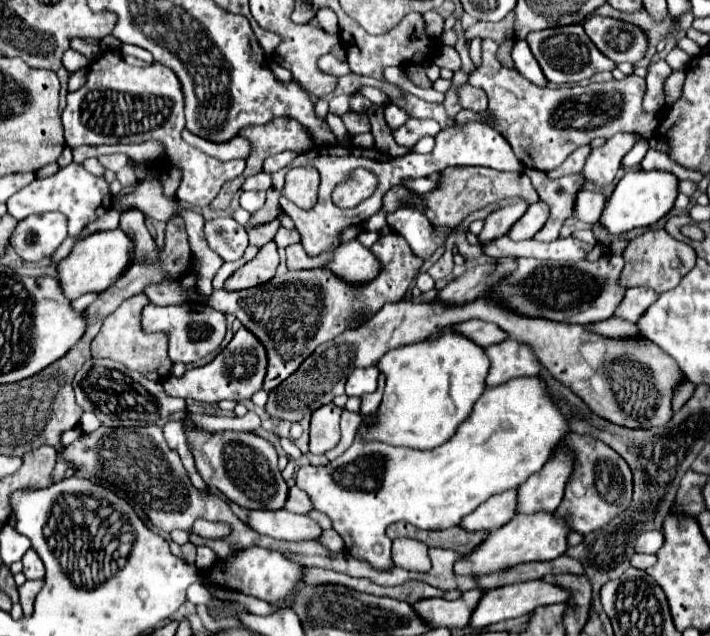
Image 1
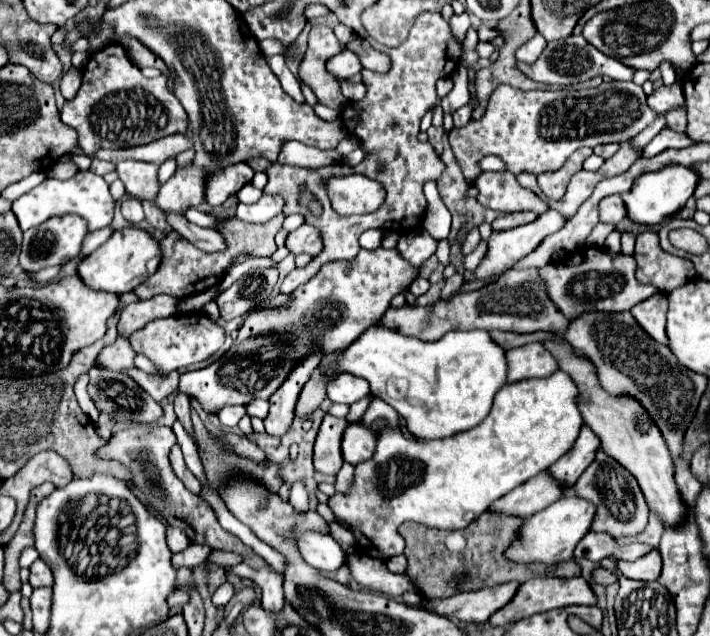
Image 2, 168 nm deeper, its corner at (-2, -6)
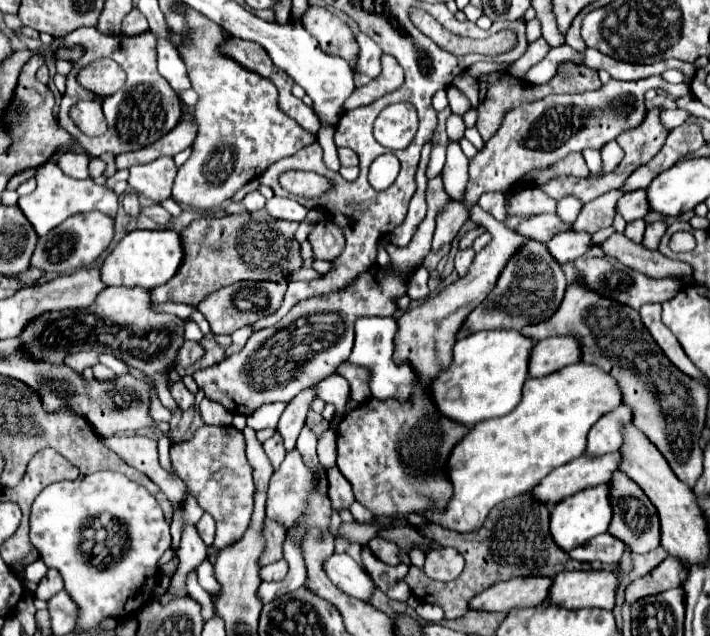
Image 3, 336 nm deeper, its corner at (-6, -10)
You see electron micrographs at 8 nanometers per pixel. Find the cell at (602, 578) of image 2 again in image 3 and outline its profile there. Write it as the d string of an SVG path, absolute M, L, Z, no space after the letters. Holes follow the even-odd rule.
M666 557L654 571L646 577L634 581L626 591L626 601L632 605L642 597L656 595L660 591L668 591L672 587L682 587L688 579L688 569L672 557Z

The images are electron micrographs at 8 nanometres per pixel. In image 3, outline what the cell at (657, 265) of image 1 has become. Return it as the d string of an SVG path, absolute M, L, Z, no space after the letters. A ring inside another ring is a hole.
M654 221L654 223L650 223L650 225L646 227L642 245L648 247L648 249L656 249L658 243L660 243L660 239L662 239L662 235L666 233L666 229L668 229L668 223L664 223L664 221Z

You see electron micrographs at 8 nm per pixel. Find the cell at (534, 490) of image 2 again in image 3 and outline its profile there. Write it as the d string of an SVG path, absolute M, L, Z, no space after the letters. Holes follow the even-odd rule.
M620 451L600 457L584 455L580 459L574 459L572 463L566 463L564 467L558 467L548 477L544 477L542 483L534 487L534 497L546 505L550 503L552 507L554 503L570 497L572 493L610 481L614 471L618 471L620 459Z

